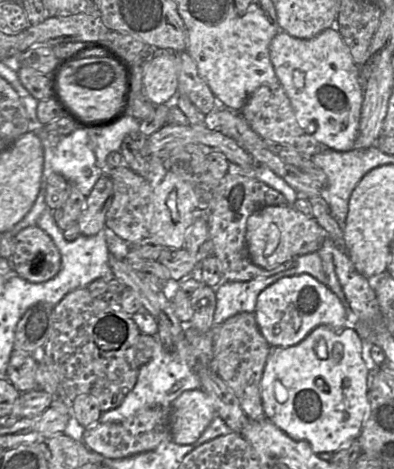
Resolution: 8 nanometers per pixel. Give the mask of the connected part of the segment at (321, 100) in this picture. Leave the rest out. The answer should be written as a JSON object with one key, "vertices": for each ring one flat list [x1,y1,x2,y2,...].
{"vertices":[[336,27,327,28,311,39,295,38,280,30,270,43,270,60,278,82,290,100,299,126,332,150,352,150,359,133,363,82,361,68,353,61,349,48]]}

